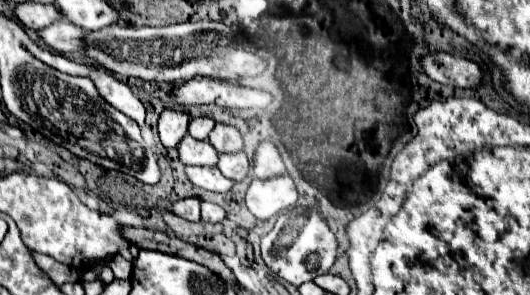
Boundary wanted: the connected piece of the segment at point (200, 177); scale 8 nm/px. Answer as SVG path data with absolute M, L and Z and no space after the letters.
M185 166L185 174L191 184L209 190L209 192L229 192L233 188L231 180L225 180L217 168L199 168L199 166Z

